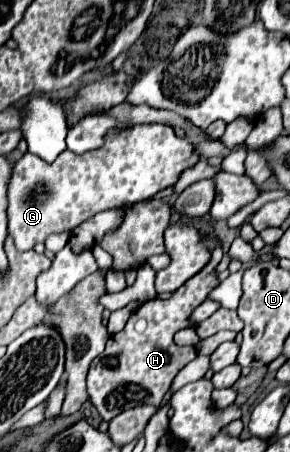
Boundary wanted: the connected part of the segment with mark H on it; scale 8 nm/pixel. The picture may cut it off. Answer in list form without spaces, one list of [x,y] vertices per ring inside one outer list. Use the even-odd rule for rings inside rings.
[[[218,244],[212,250],[212,260],[206,264],[202,272],[190,278],[168,300],[144,302],[130,316],[124,330],[118,334],[112,334],[106,344],[106,350],[92,360],[88,370],[88,396],[102,420],[110,422],[120,412],[128,408],[144,406],[144,404],[160,406],[176,374],[198,356],[194,346],[176,346],[174,334],[180,328],[194,326],[190,322],[194,308],[198,308],[204,302],[206,294],[210,294],[220,284],[216,274],[216,266],[220,264],[220,260],[222,260],[222,246]],[[140,322],[144,322],[144,326]]]

